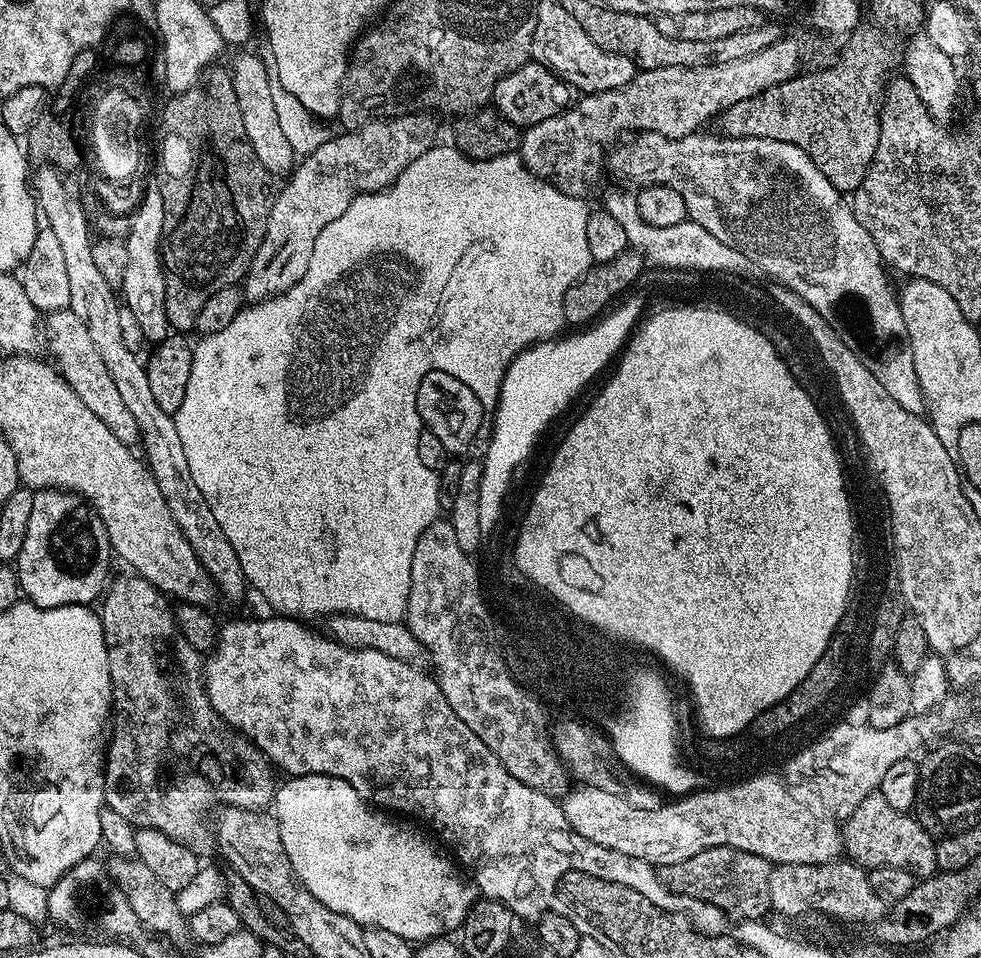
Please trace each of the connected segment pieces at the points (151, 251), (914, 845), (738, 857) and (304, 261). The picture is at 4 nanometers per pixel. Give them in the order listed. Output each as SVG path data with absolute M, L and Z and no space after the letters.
M152 186L146 192L148 216L139 214L134 222L126 225L128 236L123 237L127 251L126 272L122 274L118 285L119 295L122 297L123 307L134 313L134 319L142 329L145 341L155 346L170 335L168 319L166 318L166 278L164 266L160 262L160 243L162 242L162 194L159 187Z
M879 794L862 798L862 806L842 824L842 848L847 859L865 870L898 866L908 869L917 878L933 876L938 871L936 840L914 817L894 810Z
M714 846L710 850L702 850L694 854L694 858L686 858L686 862L661 864L658 868L660 881L674 894L682 894L686 898L698 898L718 910L722 910L733 922L742 920L760 920L769 915L770 902L770 874L773 864L758 854L750 854L746 850L738 850L730 846Z
M407 112L405 116L374 118L361 128L341 131L341 136L329 135L328 140L318 146L318 150L303 157L283 181L284 189L281 192L279 189L273 195L262 246L258 246L258 254L254 254L248 275L242 281L245 301L267 302L273 296L281 296L283 292L290 291L303 278L310 266L318 234L322 234L322 230L330 226L334 218L342 218L342 214L346 214L354 198L388 188L400 177L402 170L406 170L406 166L414 162L414 158L422 158L426 150L434 147L438 140L436 120L437 117L430 112Z

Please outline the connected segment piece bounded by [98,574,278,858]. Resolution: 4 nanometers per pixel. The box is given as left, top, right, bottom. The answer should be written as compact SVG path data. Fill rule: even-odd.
M135 574L127 575L120 576L117 580L115 577L107 585L102 597L102 603L98 608L98 615L102 622L102 630L104 631L104 641L106 642L108 665L110 666L112 706L114 709L114 723L110 728L110 739L106 744L106 759L104 762L104 803L110 810L120 814L127 823L132 824L134 829L153 828L154 830L162 830L162 834L174 838L174 842L182 842L182 846L189 848L195 856L204 858L207 857L208 851L213 851L216 848L214 828L210 823L210 816L208 820L208 812L204 808L210 807L215 800L225 800L223 803L228 806L251 808L253 810L267 809L264 807L267 804L269 807L273 803L278 787L277 781L271 780L274 768L268 757L247 736L235 730L226 730L224 721L217 716L214 706L208 697L208 691L204 688L202 653L180 633L180 625L177 624L175 615L170 611L169 597L159 592L150 582L146 582L146 578Z

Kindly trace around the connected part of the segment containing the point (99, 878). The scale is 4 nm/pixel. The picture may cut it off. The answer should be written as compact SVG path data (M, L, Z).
M89 858L78 862L58 882L47 889L48 912L64 928L72 932L97 932L97 937L108 942L136 942L142 933L142 925L138 914L130 910L130 902L126 902L126 894L108 873L105 861Z

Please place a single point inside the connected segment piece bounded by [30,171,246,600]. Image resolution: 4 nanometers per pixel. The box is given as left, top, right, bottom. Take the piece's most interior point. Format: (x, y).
(91, 297)

